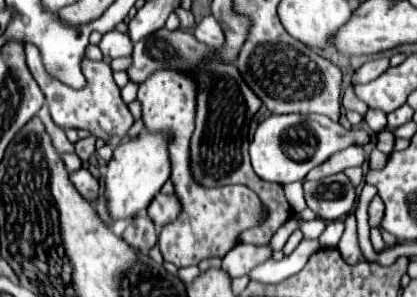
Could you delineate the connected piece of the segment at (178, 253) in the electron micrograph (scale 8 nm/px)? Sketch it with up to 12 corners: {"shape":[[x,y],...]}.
{"shape":[[246,186],[180,188],[162,228],[178,268],[224,258],[260,220]]}

